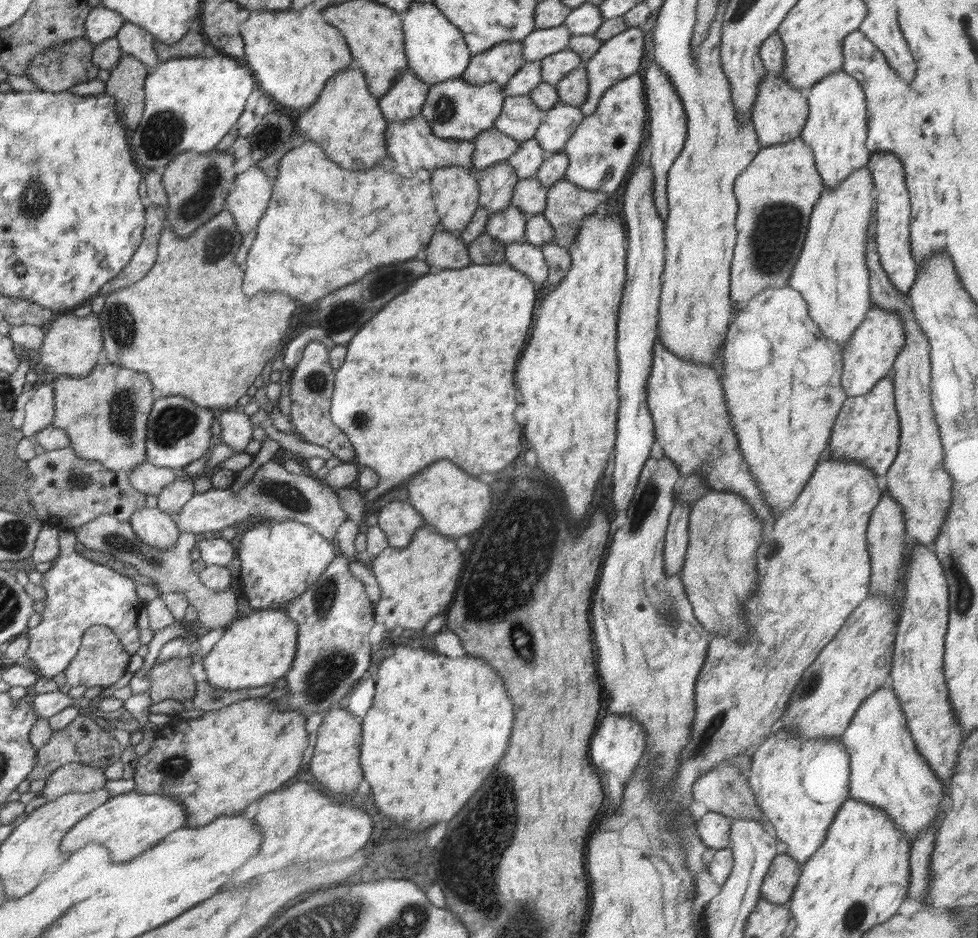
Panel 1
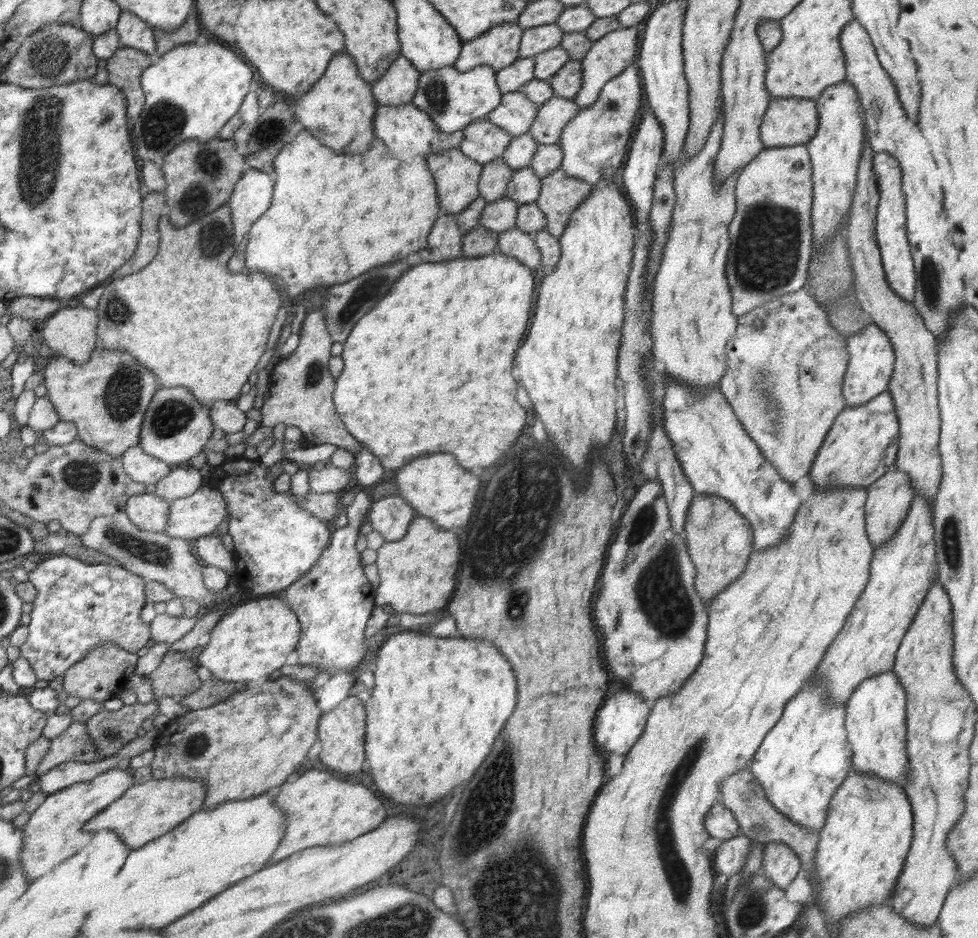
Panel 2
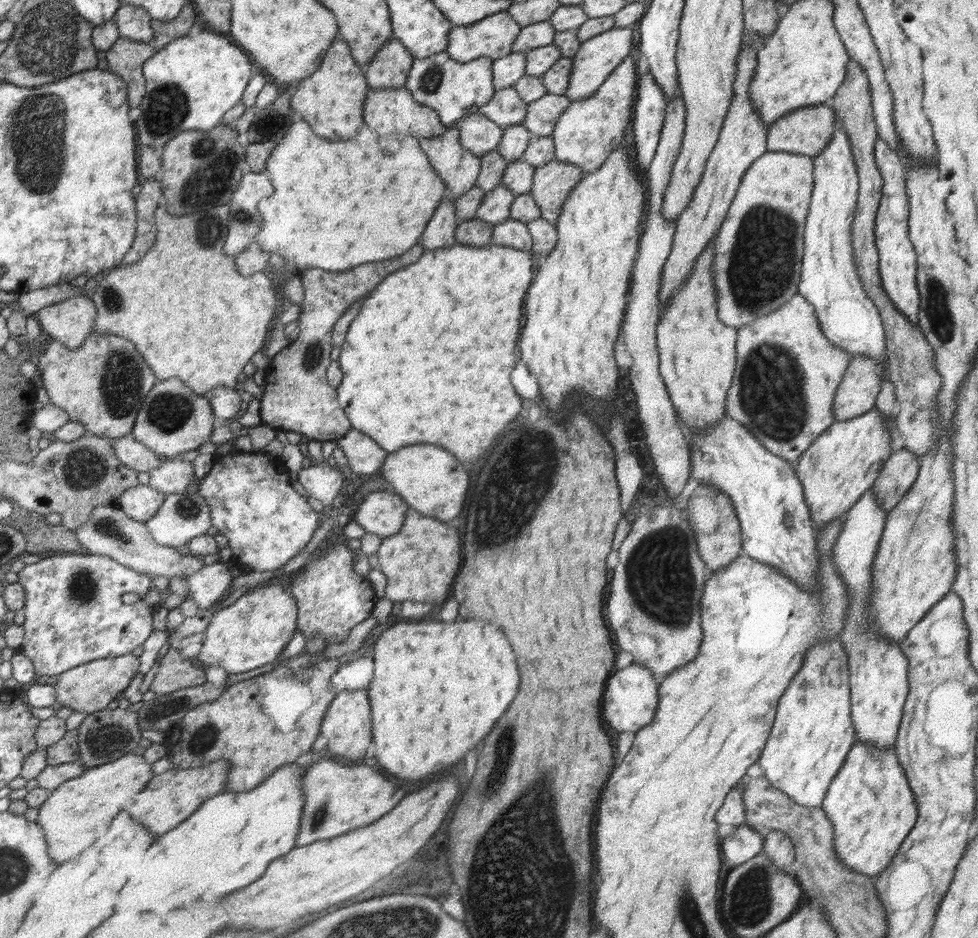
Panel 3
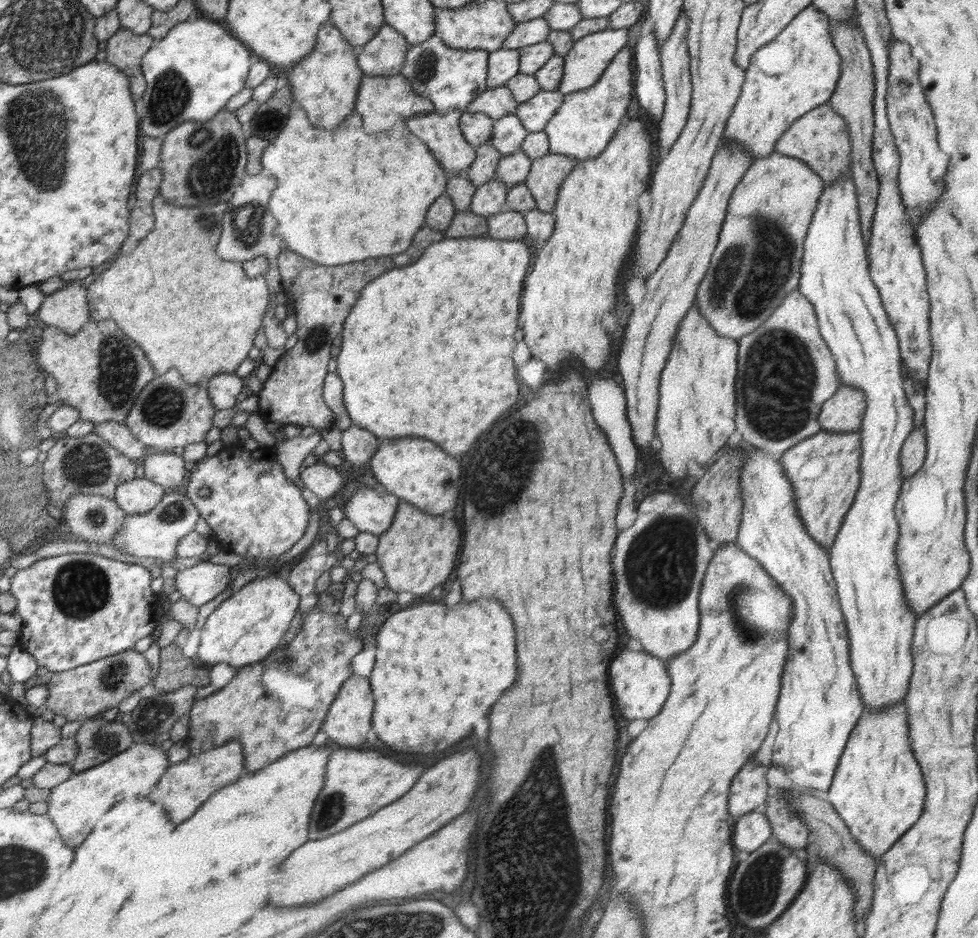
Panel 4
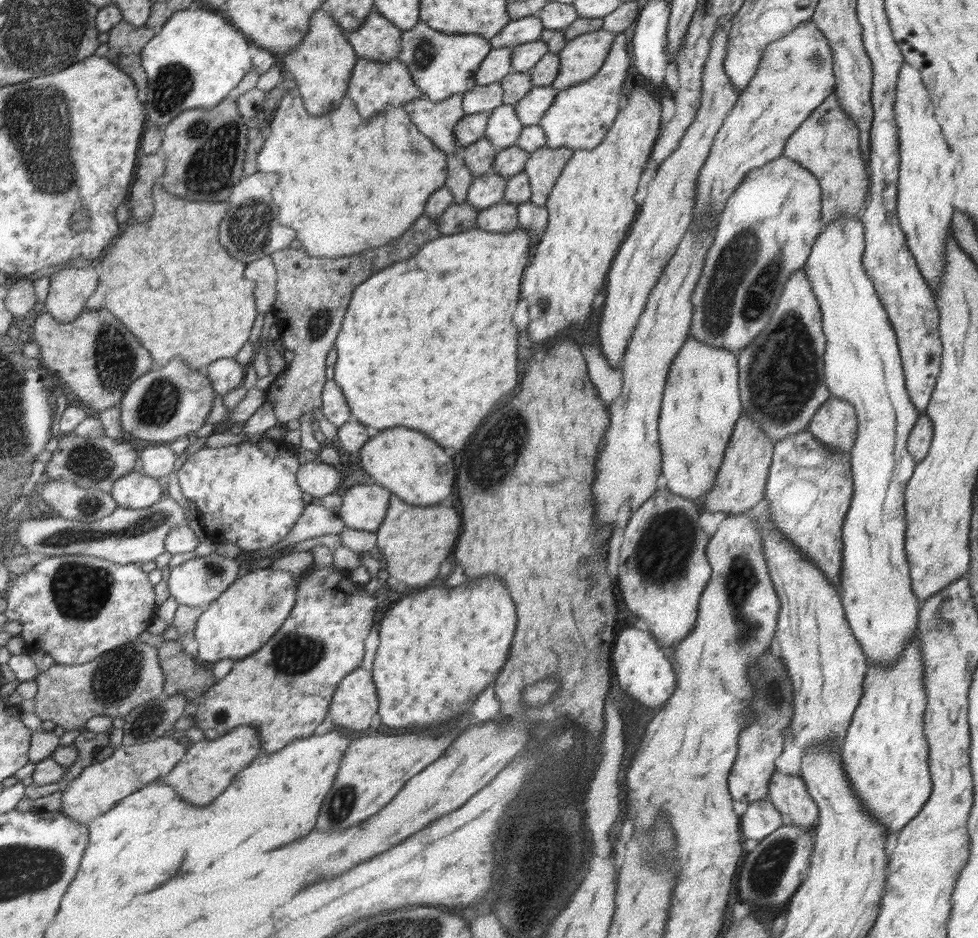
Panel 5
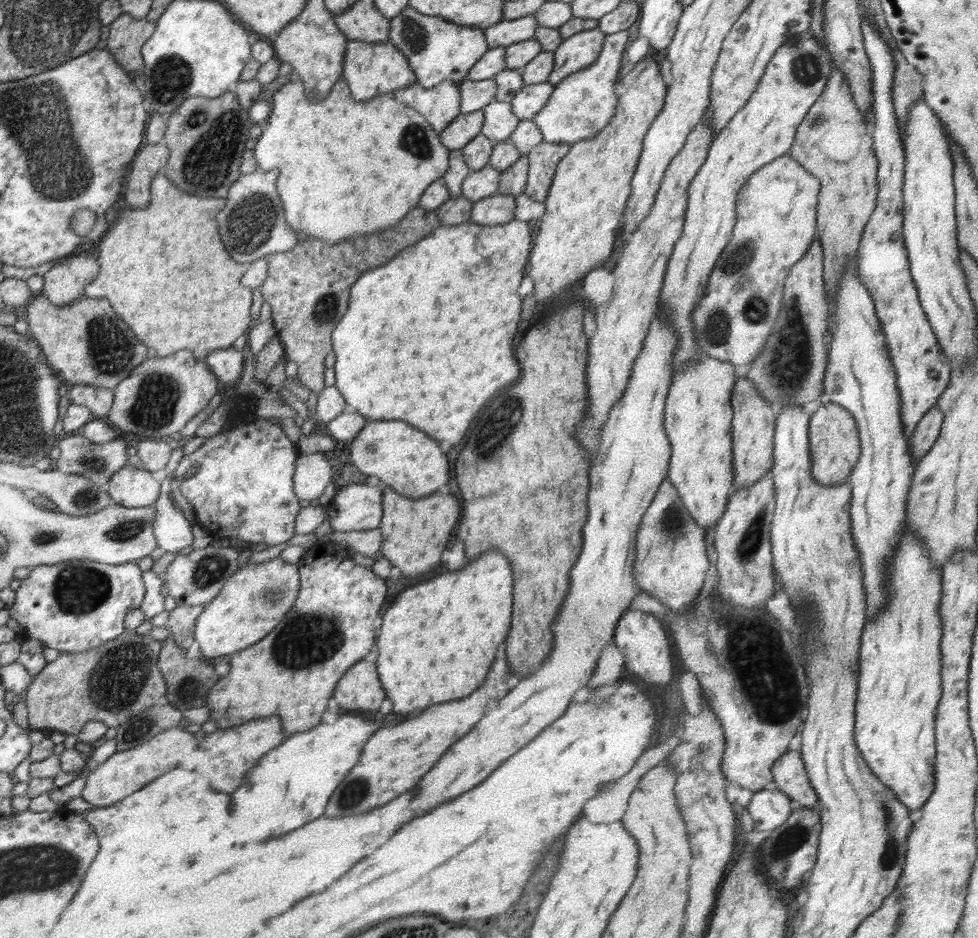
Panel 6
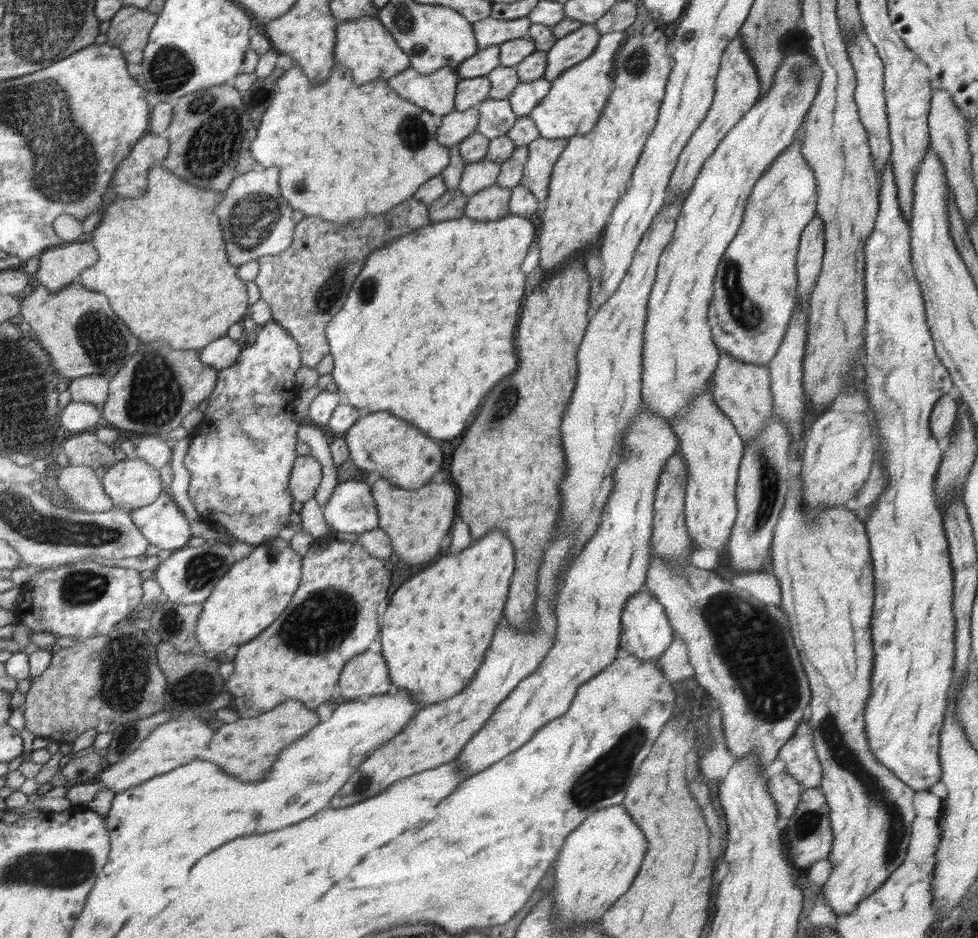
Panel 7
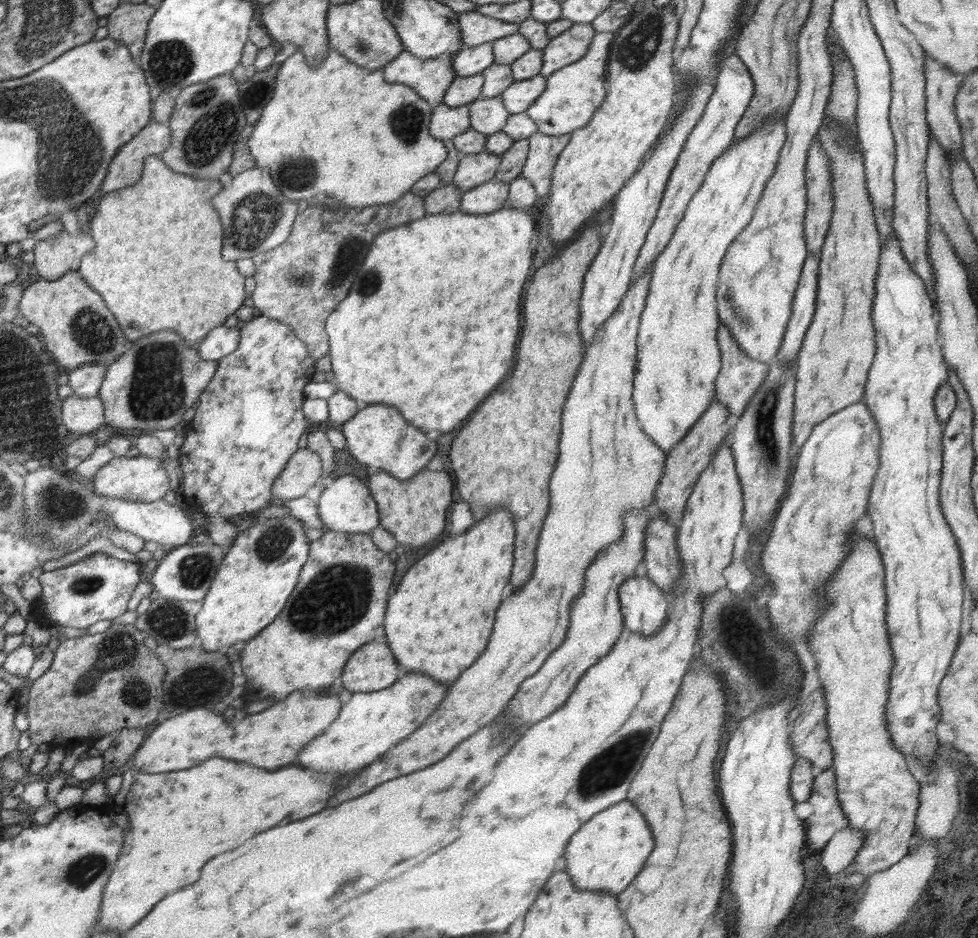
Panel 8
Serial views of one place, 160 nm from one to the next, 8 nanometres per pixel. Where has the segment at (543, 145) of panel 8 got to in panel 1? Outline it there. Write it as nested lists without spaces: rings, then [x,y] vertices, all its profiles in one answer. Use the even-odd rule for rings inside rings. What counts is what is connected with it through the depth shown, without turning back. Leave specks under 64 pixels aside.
[[[565,177],[554,181],[547,189],[546,206],[542,212],[554,229],[553,242],[570,248],[582,221],[598,212],[608,197],[609,194],[602,191],[580,188]]]

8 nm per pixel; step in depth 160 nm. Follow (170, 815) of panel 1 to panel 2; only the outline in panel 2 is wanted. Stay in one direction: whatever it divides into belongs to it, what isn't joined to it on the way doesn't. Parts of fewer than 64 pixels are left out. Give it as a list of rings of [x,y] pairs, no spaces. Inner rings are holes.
[[[151,779],[130,787],[116,803],[93,816],[83,829],[94,834],[114,830],[122,840],[126,840],[126,846],[136,850],[154,838],[166,835],[189,819],[190,815],[200,811],[205,804],[206,789],[202,779]]]

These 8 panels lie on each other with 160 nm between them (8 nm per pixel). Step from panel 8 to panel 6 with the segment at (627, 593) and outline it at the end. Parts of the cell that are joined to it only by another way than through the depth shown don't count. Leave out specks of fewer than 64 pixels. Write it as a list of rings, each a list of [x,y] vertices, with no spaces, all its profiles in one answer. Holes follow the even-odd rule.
[[[630,609],[621,616],[616,626],[615,645],[625,656],[625,668],[643,680],[643,683],[654,684],[661,690],[672,679],[672,652],[671,645],[660,621],[652,613]]]

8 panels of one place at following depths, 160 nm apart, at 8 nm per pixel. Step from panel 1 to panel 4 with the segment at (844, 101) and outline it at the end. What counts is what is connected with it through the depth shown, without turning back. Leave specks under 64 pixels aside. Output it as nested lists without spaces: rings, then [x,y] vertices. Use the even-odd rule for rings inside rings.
[[[850,171],[839,176],[833,184],[825,185],[822,191],[804,239],[798,290],[812,303],[820,334],[834,355],[840,384],[862,391],[867,406],[859,428],[861,481],[854,502],[829,549],[829,565],[837,584],[839,603],[848,633],[850,664],[858,690],[865,709],[875,711],[905,698],[913,671],[911,644],[916,616],[907,603],[896,562],[899,524],[894,506],[903,481],[899,454],[904,441],[914,429],[914,413],[904,392],[898,335],[886,315],[879,290],[870,277],[856,187]]]

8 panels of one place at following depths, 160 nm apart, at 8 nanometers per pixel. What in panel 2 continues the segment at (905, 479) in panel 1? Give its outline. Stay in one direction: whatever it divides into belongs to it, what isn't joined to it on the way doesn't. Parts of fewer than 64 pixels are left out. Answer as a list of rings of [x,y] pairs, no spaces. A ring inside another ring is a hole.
[[[864,122],[865,136],[863,138],[862,156],[857,170],[857,185],[853,203],[847,222],[847,246],[850,257],[850,269],[854,275],[854,298],[862,311],[868,312],[870,322],[879,326],[890,339],[895,352],[894,372],[892,373],[887,390],[893,398],[894,408],[899,420],[899,449],[893,468],[905,472],[911,478],[916,495],[922,495],[932,507],[933,500],[939,489],[942,478],[941,454],[939,451],[939,434],[941,429],[941,416],[938,404],[938,342],[935,336],[925,327],[924,321],[912,302],[900,298],[887,283],[885,270],[881,262],[878,248],[875,220],[880,193],[877,183],[877,174],[873,171],[874,152],[869,143],[869,132]]]

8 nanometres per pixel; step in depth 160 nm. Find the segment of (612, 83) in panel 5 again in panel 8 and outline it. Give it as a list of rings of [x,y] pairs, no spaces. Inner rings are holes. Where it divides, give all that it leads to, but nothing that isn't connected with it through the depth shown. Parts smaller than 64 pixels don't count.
[[[613,32],[597,33],[593,38],[594,44],[590,43],[590,52],[586,52],[586,60],[578,60],[545,77],[542,94],[525,110],[536,123],[539,133],[548,136],[565,135],[584,128],[589,123],[606,96],[606,60],[614,35]]]

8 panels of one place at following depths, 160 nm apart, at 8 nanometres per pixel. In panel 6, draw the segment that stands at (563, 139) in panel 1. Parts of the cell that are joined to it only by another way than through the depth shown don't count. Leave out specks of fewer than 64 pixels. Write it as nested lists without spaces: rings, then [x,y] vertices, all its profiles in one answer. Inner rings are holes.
[[[548,81],[534,85],[524,85],[511,100],[512,112],[520,121],[530,120],[552,94],[554,85]]]

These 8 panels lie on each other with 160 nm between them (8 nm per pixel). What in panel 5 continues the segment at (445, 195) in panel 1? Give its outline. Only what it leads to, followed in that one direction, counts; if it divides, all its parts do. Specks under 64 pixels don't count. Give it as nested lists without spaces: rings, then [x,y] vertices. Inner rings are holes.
[[[425,95],[409,100],[401,106],[413,120],[413,123],[419,128],[419,131],[430,137],[438,148],[443,148],[448,154],[460,153],[464,150],[464,146],[457,144],[456,126],[465,114],[464,111],[464,96],[452,95],[444,100],[431,101]]]

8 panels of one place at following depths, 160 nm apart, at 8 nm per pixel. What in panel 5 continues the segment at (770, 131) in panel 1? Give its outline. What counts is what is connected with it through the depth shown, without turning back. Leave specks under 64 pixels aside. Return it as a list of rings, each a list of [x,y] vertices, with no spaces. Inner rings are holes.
[[[834,92],[810,113],[792,133],[783,148],[783,155],[807,168],[821,186],[821,221],[826,225],[841,216],[861,215],[866,204],[869,180],[867,164],[861,153],[859,128],[841,107]]]

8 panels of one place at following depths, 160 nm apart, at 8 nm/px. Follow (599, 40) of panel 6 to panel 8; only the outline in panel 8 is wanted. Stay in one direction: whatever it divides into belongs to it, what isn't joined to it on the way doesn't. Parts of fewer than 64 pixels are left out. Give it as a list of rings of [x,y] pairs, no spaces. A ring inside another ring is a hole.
[[[573,23],[564,32],[550,39],[541,50],[543,65],[539,75],[550,76],[569,64],[576,63],[586,52],[598,32],[591,23]]]

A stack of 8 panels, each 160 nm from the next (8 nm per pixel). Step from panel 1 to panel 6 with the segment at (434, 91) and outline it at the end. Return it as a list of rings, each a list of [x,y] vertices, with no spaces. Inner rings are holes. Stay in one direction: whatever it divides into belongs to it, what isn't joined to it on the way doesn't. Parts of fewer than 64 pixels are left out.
[[[410,6],[400,11],[397,17],[389,19],[388,39],[405,54],[409,64],[417,75],[417,83],[427,89],[436,87],[443,80],[462,83],[471,66],[489,49],[484,30],[476,26],[454,24],[439,16],[430,16],[418,12]]]

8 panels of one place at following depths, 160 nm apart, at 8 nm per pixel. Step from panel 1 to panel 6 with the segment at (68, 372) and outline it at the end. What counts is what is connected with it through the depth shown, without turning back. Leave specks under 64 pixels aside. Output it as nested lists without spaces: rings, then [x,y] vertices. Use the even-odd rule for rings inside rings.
[[[90,253],[60,262],[44,274],[42,295],[58,306],[73,303],[82,298],[85,288],[94,282],[100,269],[98,260]]]

